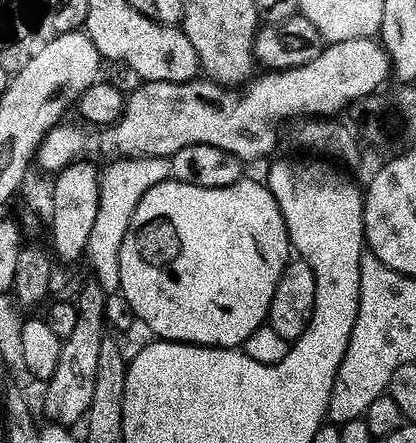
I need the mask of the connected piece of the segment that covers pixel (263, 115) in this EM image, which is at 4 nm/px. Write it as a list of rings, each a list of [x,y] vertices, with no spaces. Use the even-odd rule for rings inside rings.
[[[368,38],[364,41],[353,40],[353,41],[350,41],[350,43],[346,43],[346,44],[328,43],[326,45],[326,47],[324,47],[323,52],[320,54],[320,56],[318,56],[317,58],[313,58],[313,62],[309,62],[305,66],[301,66],[300,68],[292,68],[290,70],[269,70],[269,71],[263,72],[261,74],[263,74],[263,75],[261,75],[261,76],[256,75],[255,77],[252,77],[251,80],[249,80],[245,85],[242,85],[241,87],[238,87],[238,88],[228,88],[226,85],[218,84],[209,78],[196,78],[194,80],[187,80],[187,81],[185,81],[185,83],[157,82],[156,80],[144,81],[143,83],[140,83],[140,86],[136,92],[130,93],[130,95],[128,95],[126,97],[125,111],[124,111],[123,115],[120,116],[119,119],[116,120],[114,124],[104,127],[102,129],[103,137],[100,138],[99,144],[101,147],[104,148],[105,151],[115,152],[115,153],[111,153],[111,154],[118,154],[120,157],[123,157],[123,158],[134,158],[136,156],[166,156],[166,157],[170,158],[171,155],[174,154],[174,152],[177,148],[184,148],[185,146],[191,146],[191,145],[209,145],[209,146],[216,146],[216,148],[218,148],[219,150],[225,150],[227,153],[233,154],[239,160],[242,160],[244,162],[250,162],[250,160],[259,160],[259,159],[265,157],[274,148],[274,146],[277,142],[277,128],[285,120],[289,120],[293,117],[294,117],[293,119],[296,119],[299,117],[303,117],[303,118],[331,118],[331,117],[334,117],[336,115],[335,111],[337,111],[338,108],[343,108],[346,106],[346,104],[347,104],[347,107],[354,105],[356,100],[362,100],[363,97],[365,97],[365,96],[374,96],[376,92],[380,91],[380,89],[382,89],[384,87],[383,79],[385,79],[386,76],[390,77],[392,75],[392,70],[391,70],[391,60],[387,56],[387,52],[383,49],[382,43],[376,42],[374,39]]]

